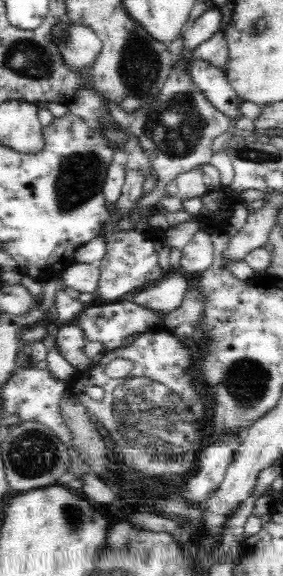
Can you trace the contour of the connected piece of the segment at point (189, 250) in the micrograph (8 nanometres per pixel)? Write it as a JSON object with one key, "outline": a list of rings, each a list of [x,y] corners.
{"outline":[[[197,230],[194,238],[181,251],[180,269],[194,279],[211,266],[214,258],[214,245],[210,240],[210,231]]]}

